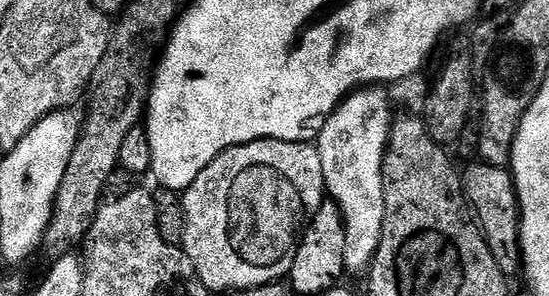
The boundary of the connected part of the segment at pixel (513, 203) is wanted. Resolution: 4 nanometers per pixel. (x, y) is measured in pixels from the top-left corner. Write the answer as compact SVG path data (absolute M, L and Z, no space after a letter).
M482 161L471 164L472 167L467 172L464 170L461 175L463 192L467 195L471 210L483 230L489 253L493 253L493 261L497 261L503 275L518 276L523 265L523 250L519 248L519 198L515 192L515 179L507 167L489 165Z

